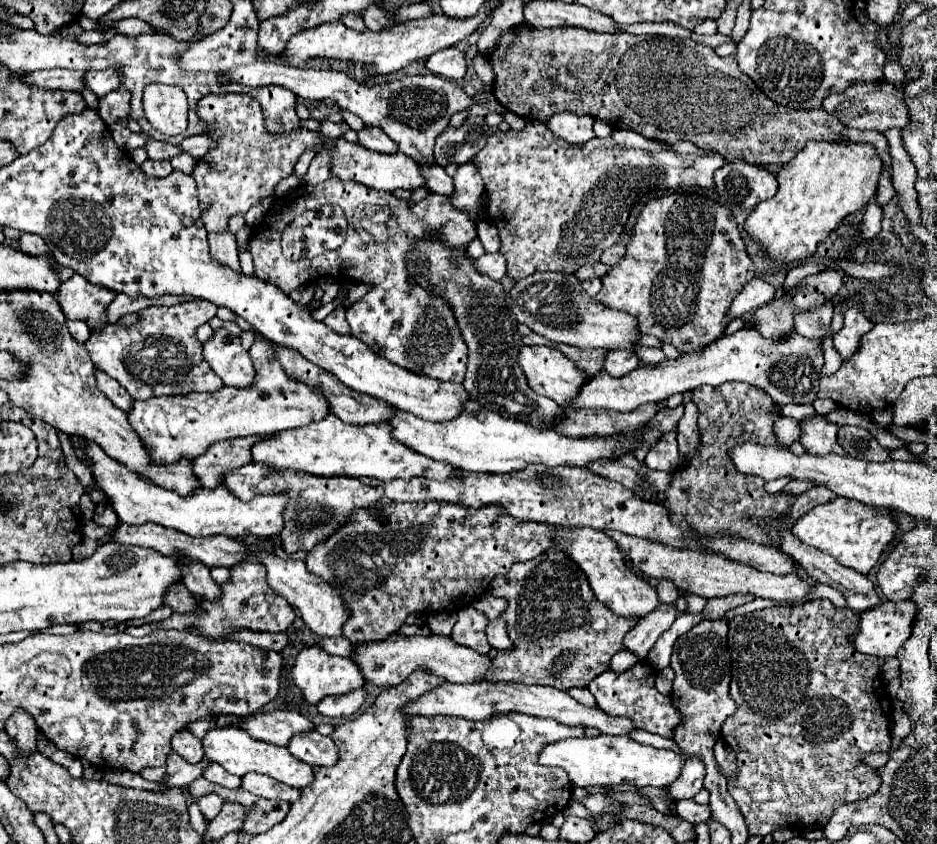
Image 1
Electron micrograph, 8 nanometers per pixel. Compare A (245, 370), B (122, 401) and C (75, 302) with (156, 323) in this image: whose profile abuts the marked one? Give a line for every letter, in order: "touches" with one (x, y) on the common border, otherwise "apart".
A: touches (211, 367)
B: touches (117, 381)
C: touches (99, 329)

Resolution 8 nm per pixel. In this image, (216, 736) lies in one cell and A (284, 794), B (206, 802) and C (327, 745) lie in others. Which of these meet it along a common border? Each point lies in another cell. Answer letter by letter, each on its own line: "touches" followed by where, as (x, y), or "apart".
A: touches (273, 779)
B: apart
C: touches (298, 758)

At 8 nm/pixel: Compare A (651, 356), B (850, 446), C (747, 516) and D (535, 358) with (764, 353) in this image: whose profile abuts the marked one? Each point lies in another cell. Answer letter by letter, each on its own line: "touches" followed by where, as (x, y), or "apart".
A: touches (655, 364)
B: apart
C: touches (740, 382)
D: touches (579, 391)

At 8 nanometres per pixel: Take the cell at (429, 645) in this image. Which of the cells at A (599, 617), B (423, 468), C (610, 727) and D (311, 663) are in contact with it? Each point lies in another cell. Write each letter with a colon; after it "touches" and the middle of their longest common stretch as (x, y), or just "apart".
A: touches (487, 670)
B: apart
C: touches (462, 683)
D: touches (359, 669)

